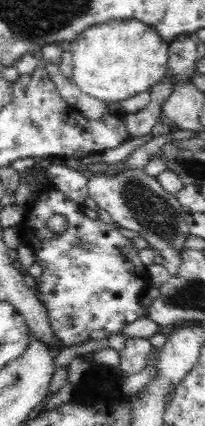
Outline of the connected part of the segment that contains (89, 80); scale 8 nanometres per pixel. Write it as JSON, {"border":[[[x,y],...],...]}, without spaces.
{"border":[[[114,19],[105,23],[86,27],[72,42],[70,46],[72,57],[72,75],[70,80],[88,95],[106,102],[119,101],[139,95],[146,97],[149,89],[165,78],[168,43],[153,27],[136,19]]]}

